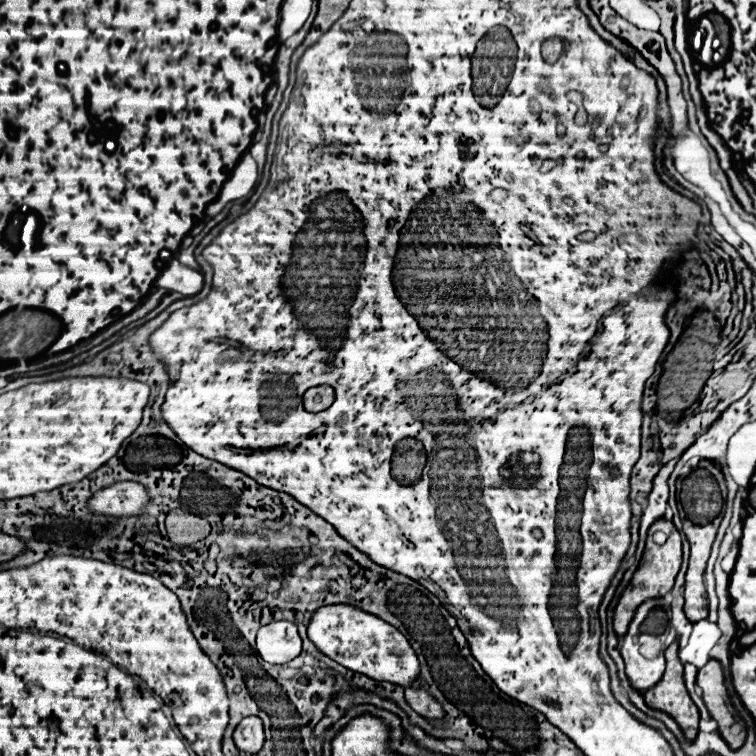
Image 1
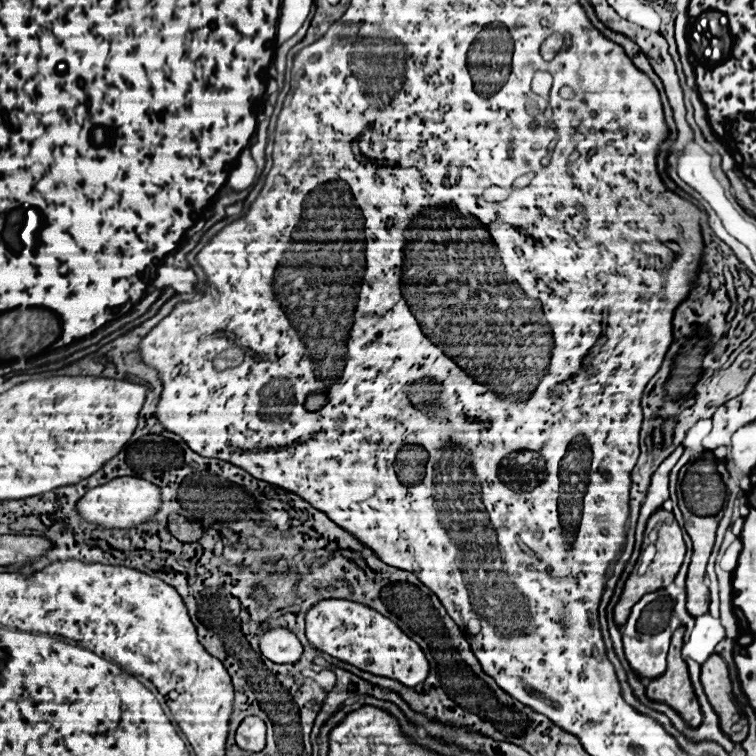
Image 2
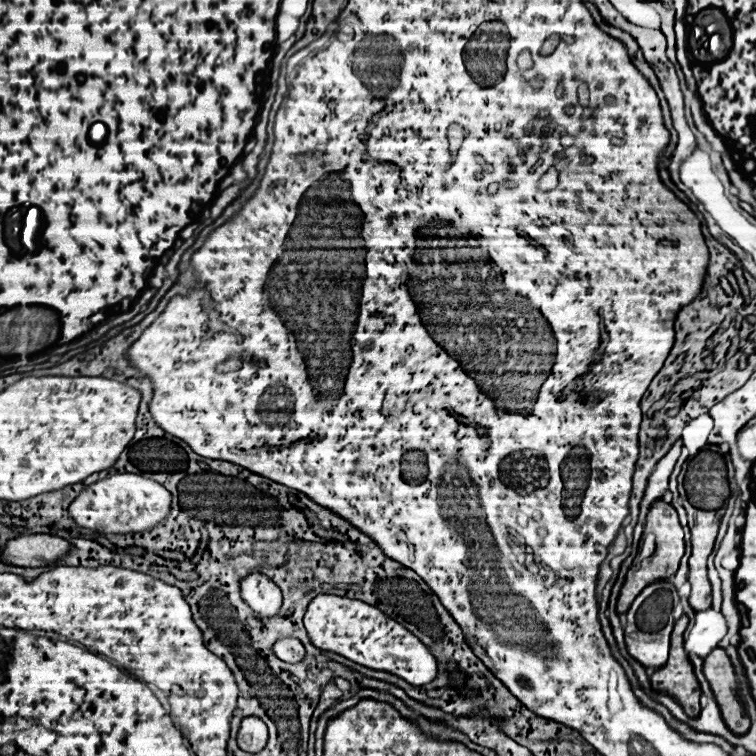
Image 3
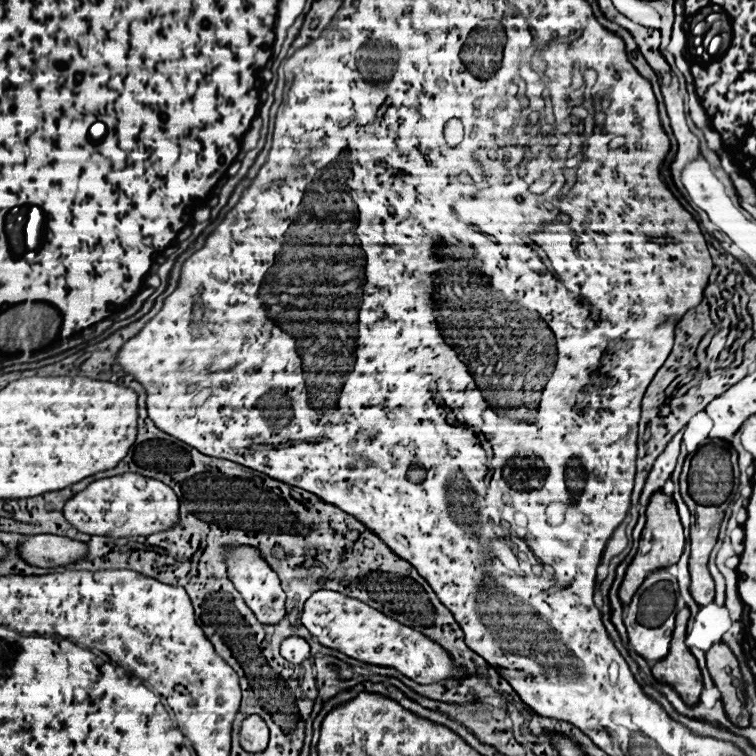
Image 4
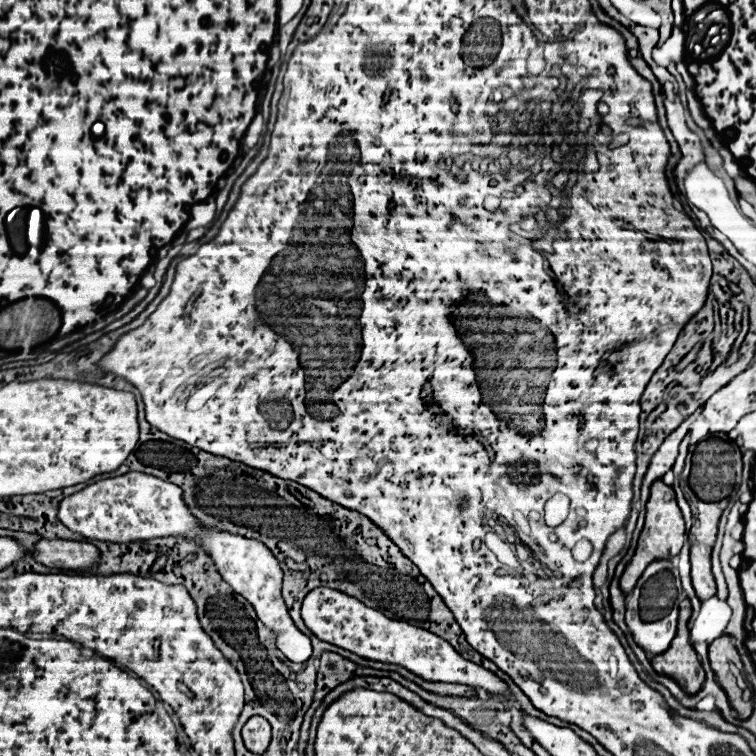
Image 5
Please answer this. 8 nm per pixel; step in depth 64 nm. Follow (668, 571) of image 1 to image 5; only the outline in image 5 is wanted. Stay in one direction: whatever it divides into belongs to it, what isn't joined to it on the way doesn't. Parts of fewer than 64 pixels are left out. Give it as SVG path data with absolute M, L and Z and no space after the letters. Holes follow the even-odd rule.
M654 480L650 486L650 500L646 504L646 524L644 530L638 538L638 548L636 554L632 556L630 564L626 566L622 578L620 578L620 588L624 590L624 594L628 594L634 586L636 580L640 578L640 572L644 572L644 568L656 560L656 556L676 556L684 544L684 534L686 534L686 524L684 524L684 516L676 504L676 494L670 486L666 486L662 480Z

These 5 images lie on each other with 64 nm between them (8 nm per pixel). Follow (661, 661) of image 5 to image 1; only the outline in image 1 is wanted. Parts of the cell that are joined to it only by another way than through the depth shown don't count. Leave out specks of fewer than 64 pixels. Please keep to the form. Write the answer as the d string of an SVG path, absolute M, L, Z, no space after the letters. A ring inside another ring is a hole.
M678 638L666 648L664 676L644 692L644 700L650 708L668 712L680 724L688 740L696 736L700 714L684 684L684 664L678 660Z

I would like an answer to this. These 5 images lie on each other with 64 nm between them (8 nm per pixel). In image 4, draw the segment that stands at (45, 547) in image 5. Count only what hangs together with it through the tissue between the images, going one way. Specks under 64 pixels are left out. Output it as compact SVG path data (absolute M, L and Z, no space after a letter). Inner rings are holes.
M36 534L28 536L24 544L18 548L18 554L32 566L40 568L56 568L78 562L88 552L84 542L76 542L70 538L54 536L54 534Z

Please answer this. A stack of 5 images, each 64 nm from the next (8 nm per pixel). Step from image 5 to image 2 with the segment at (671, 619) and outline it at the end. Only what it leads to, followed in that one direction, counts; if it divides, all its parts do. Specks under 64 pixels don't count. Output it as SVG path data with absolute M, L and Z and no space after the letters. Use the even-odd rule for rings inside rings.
M646 594L642 600L636 602L636 606L632 608L628 622L622 630L622 640L624 640L624 654L626 660L630 662L630 666L634 668L634 672L642 678L656 678L664 672L666 668L666 654L668 654L668 646L670 646L670 628L654 634L654 636L644 636L640 632L632 632L636 626L634 622L640 616L640 608L644 608L648 604L648 596Z

